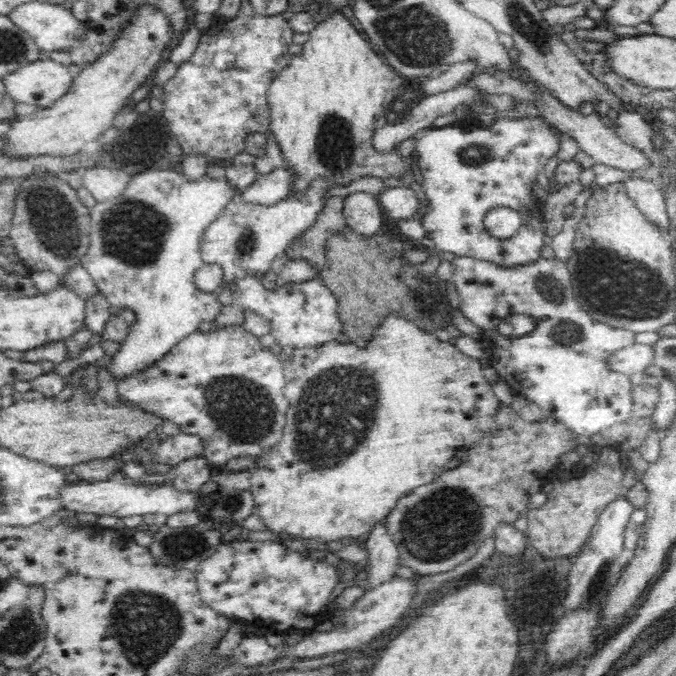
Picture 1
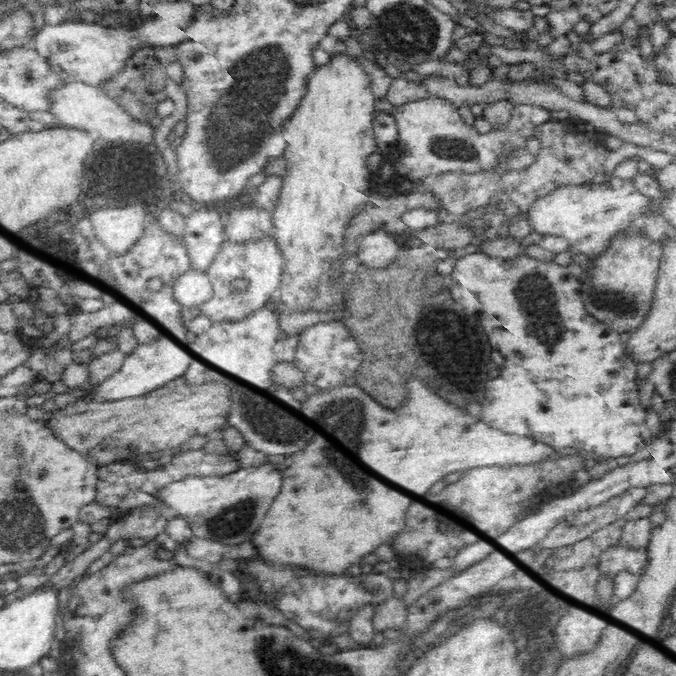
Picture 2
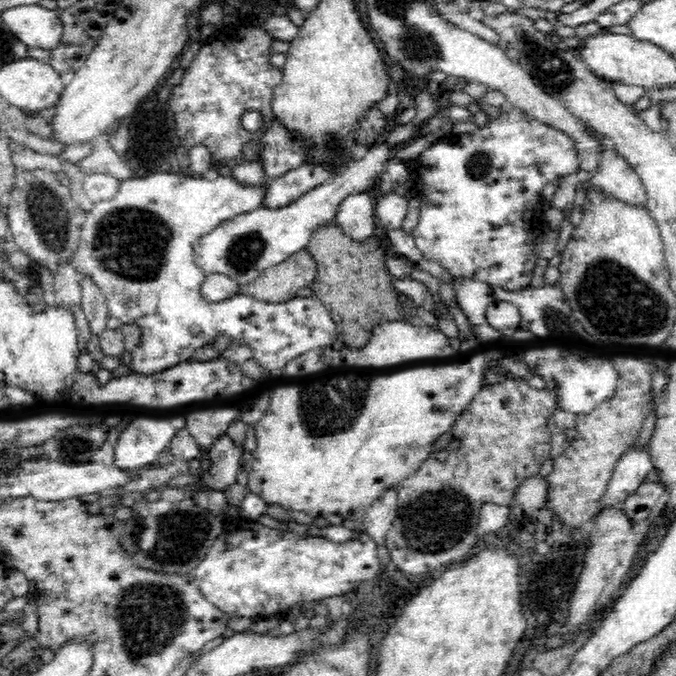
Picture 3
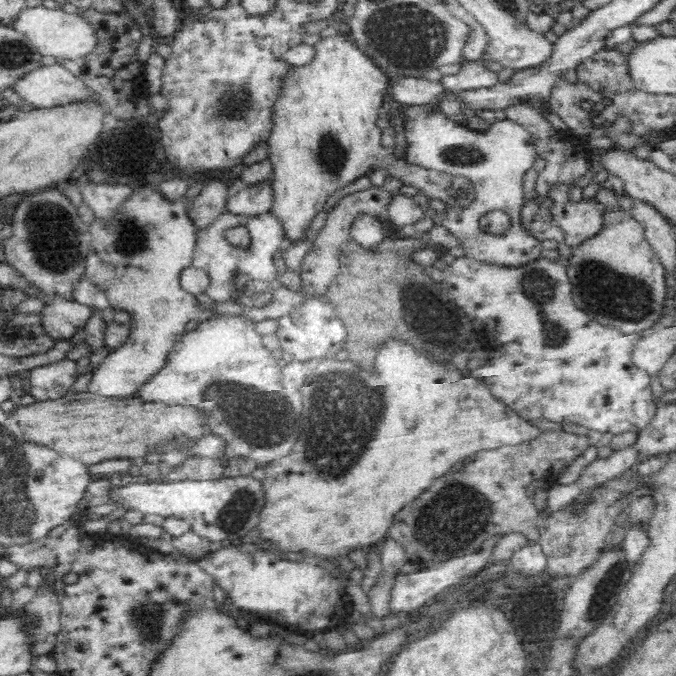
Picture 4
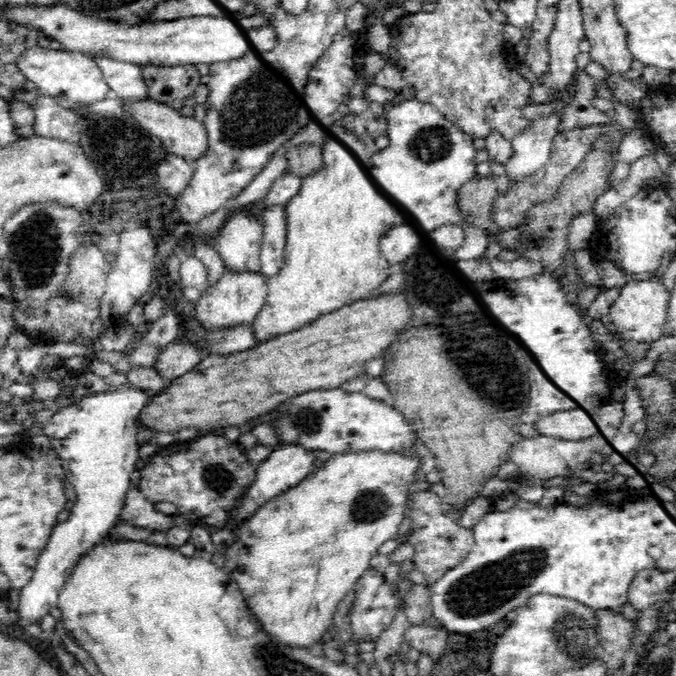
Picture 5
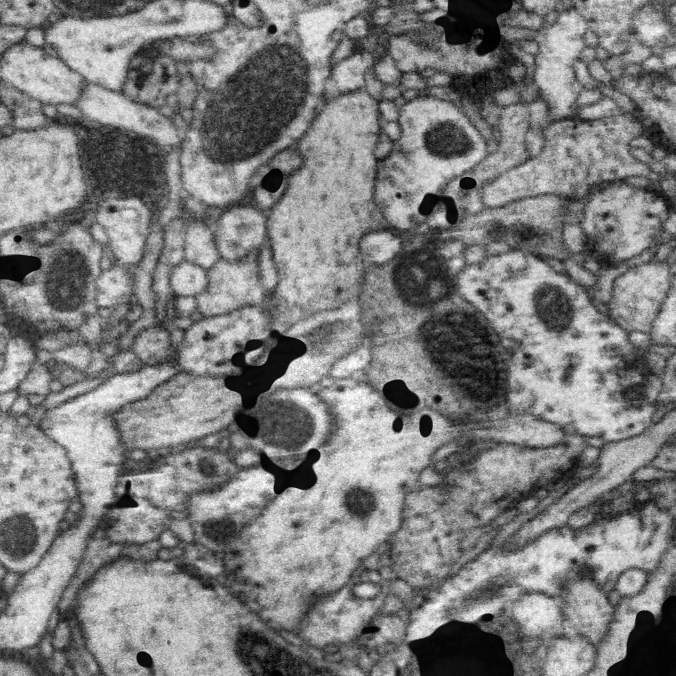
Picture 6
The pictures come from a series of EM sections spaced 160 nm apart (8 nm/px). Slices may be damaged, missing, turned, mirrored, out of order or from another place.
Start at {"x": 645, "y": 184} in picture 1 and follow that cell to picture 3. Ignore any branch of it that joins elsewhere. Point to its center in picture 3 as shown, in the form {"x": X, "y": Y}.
{"x": 615, "y": 176}

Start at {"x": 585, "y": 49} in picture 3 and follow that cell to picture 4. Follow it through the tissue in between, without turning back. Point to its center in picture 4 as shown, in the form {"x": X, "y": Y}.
{"x": 668, "y": 66}

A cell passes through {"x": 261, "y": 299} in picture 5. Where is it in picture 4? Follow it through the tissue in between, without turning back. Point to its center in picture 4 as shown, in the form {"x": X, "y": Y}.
{"x": 223, "y": 262}

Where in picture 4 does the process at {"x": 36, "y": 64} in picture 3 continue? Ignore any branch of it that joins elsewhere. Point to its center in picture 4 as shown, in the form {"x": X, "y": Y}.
{"x": 49, "y": 87}

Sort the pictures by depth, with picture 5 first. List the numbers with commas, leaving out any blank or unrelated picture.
5, 6, 2, 4, 1, 3

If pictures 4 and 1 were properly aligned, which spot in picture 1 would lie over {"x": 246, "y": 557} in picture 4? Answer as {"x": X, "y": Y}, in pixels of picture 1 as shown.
{"x": 239, "y": 558}

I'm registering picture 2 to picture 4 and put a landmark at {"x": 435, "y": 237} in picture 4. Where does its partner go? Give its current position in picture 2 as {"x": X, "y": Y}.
{"x": 433, "y": 237}

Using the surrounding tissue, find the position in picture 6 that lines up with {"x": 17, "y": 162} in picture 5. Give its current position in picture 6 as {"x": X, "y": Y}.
{"x": 10, "y": 168}

